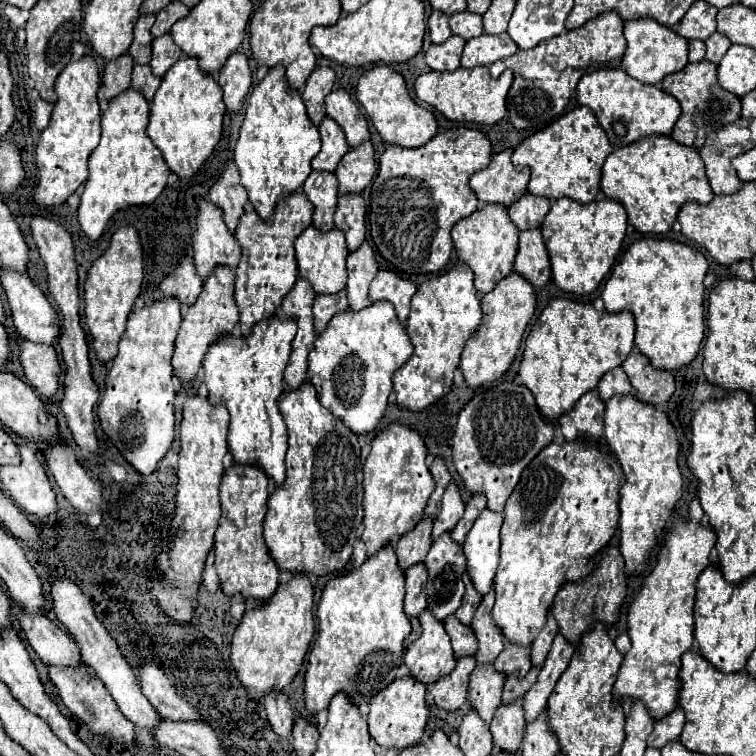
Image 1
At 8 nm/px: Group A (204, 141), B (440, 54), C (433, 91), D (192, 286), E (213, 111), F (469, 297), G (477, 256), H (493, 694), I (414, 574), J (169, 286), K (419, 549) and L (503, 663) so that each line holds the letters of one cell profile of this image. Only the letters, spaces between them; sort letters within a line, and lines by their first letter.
A E
B
C
D J
F
G
H
I
K
L

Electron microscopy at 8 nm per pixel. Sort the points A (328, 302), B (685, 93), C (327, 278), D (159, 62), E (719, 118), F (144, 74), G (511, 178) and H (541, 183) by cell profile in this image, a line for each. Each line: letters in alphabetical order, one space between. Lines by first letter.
A
B E
C
D
F
G
H

